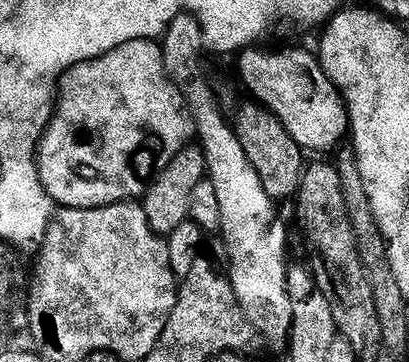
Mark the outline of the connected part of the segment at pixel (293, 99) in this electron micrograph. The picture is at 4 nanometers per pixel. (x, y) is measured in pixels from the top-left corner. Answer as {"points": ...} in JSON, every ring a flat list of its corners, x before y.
{"points":[[248,46,238,53,239,70,238,79,242,87,252,92,254,99,264,107,270,109,278,118,285,130,304,150,310,148,334,149,340,143,339,139,346,137,349,132,347,119,347,106,334,81,327,76,323,65,319,63,319,57,314,51,306,52,303,48,259,48,260,46]]}

